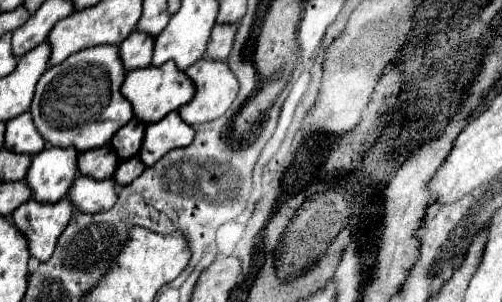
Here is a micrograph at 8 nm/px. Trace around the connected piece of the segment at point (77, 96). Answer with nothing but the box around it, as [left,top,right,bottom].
[31,48,133,152]

